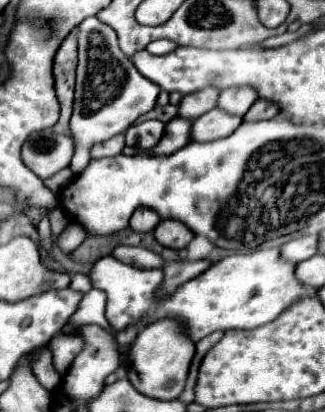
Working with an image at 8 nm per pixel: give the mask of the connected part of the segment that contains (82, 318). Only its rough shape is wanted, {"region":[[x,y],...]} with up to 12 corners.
{"region":[[101,289],[83,295],[68,324],[99,325],[116,330],[105,317],[107,297]]}

